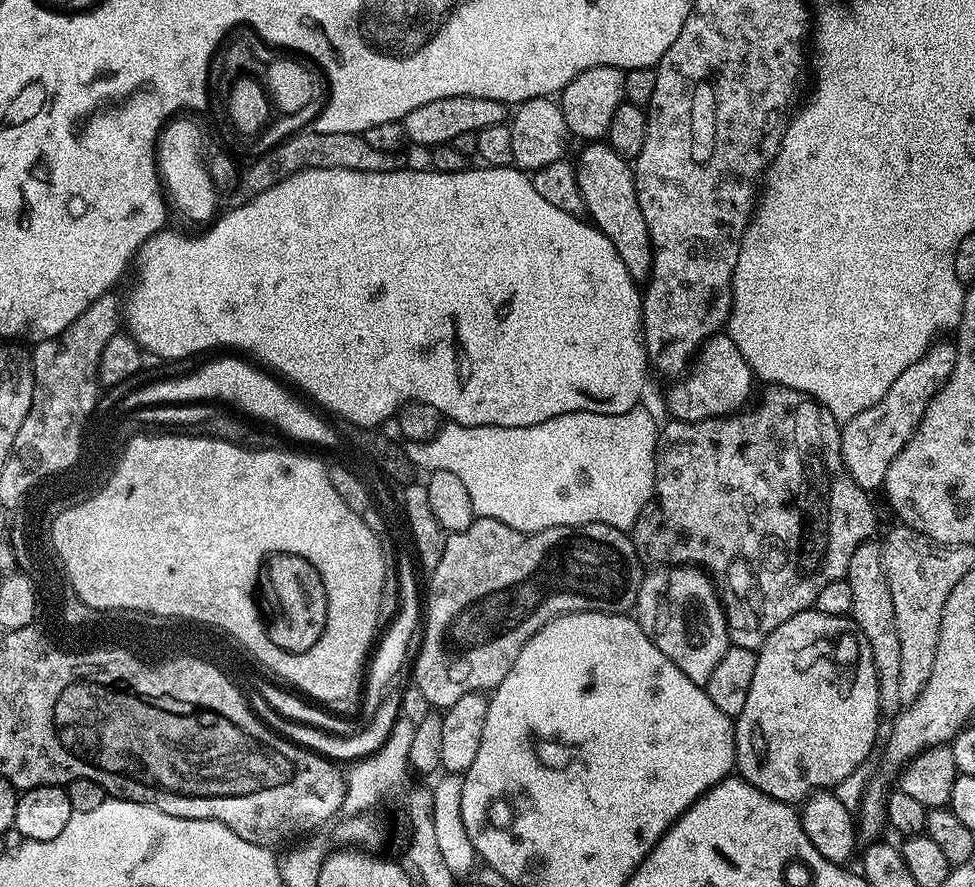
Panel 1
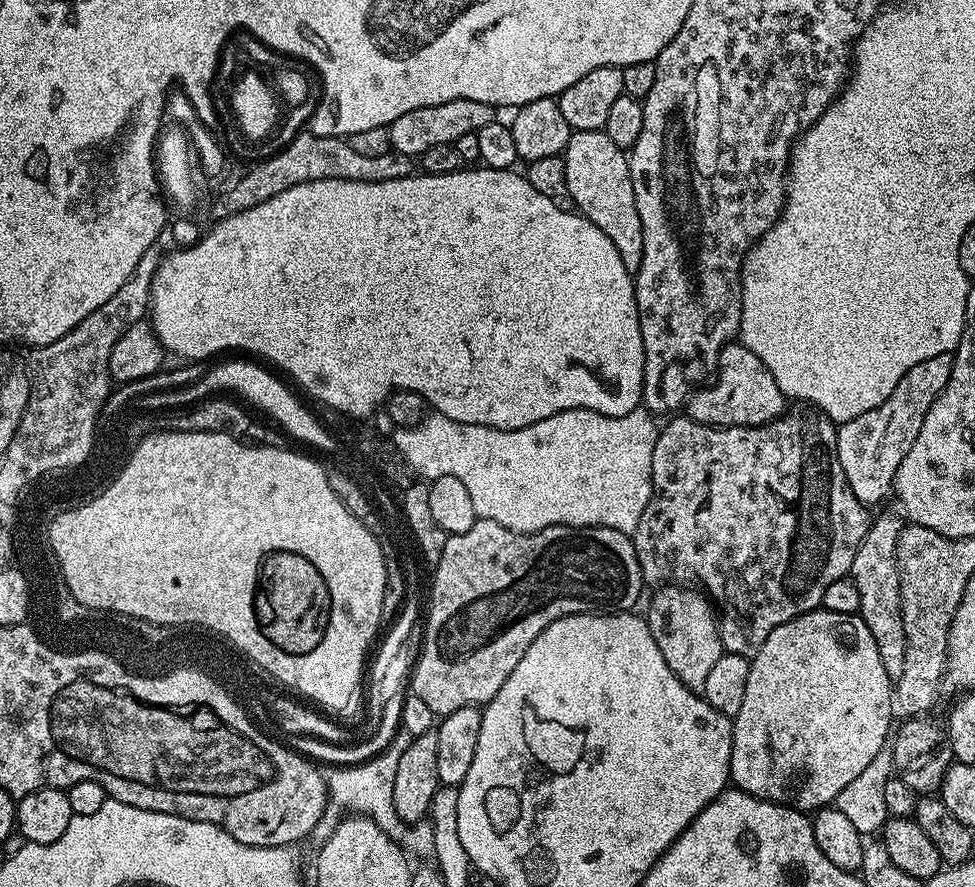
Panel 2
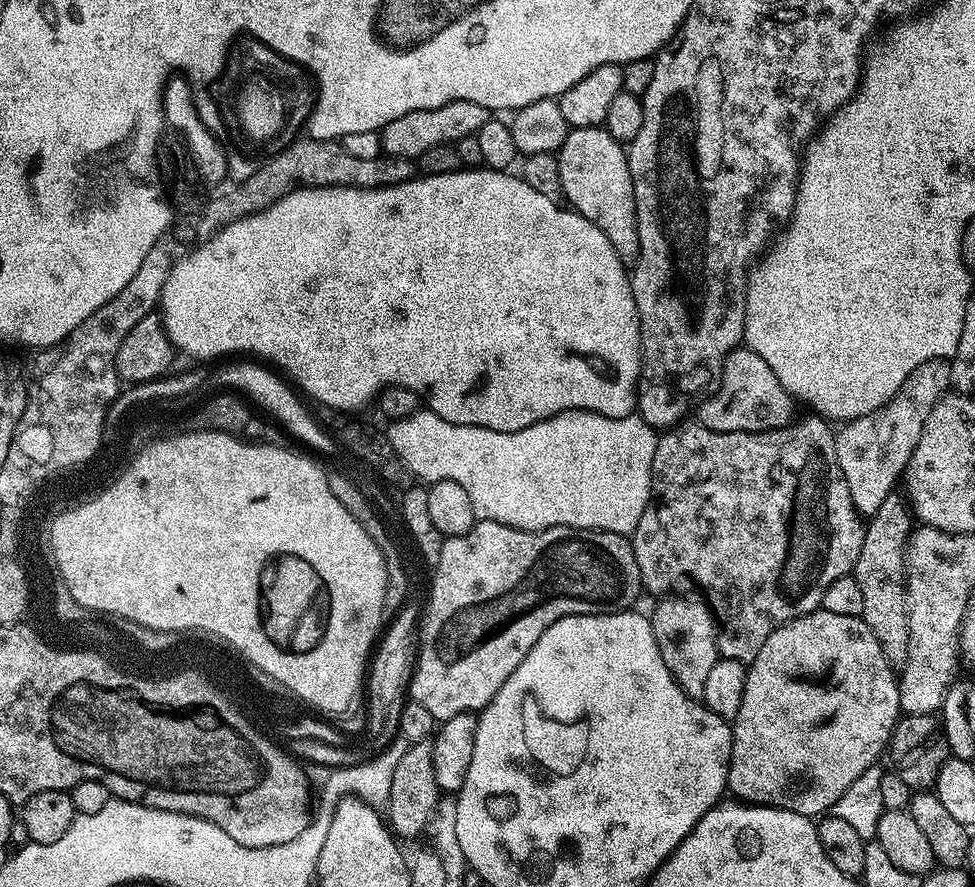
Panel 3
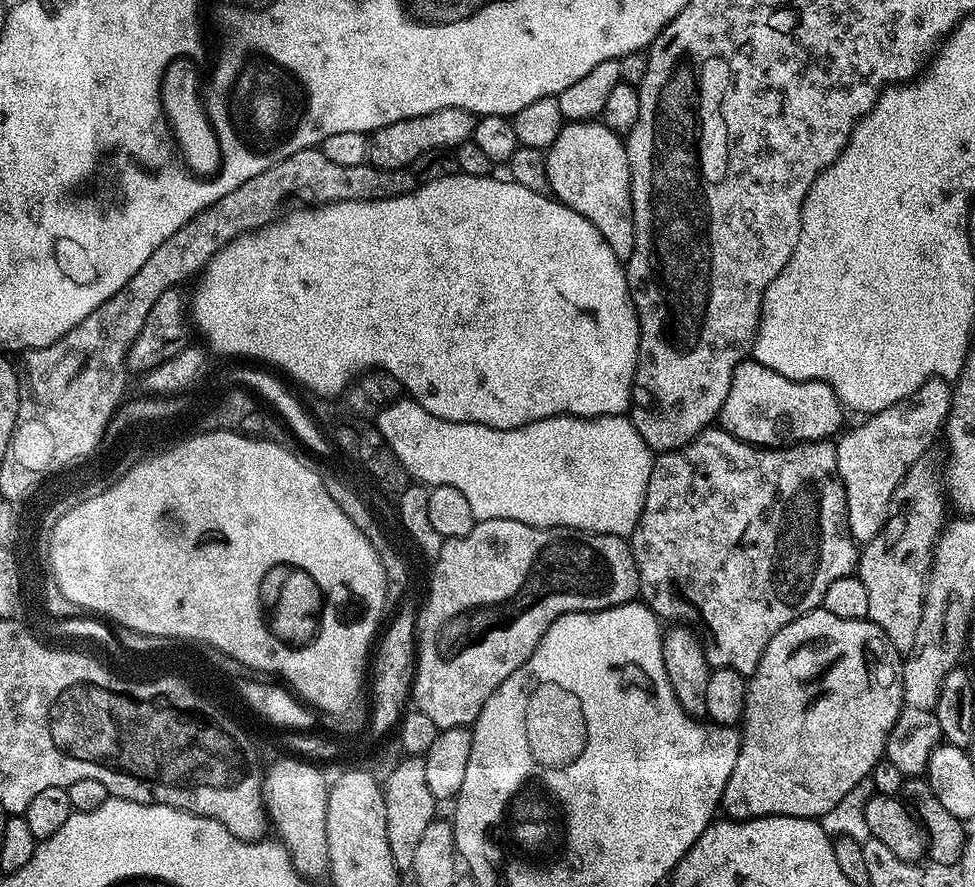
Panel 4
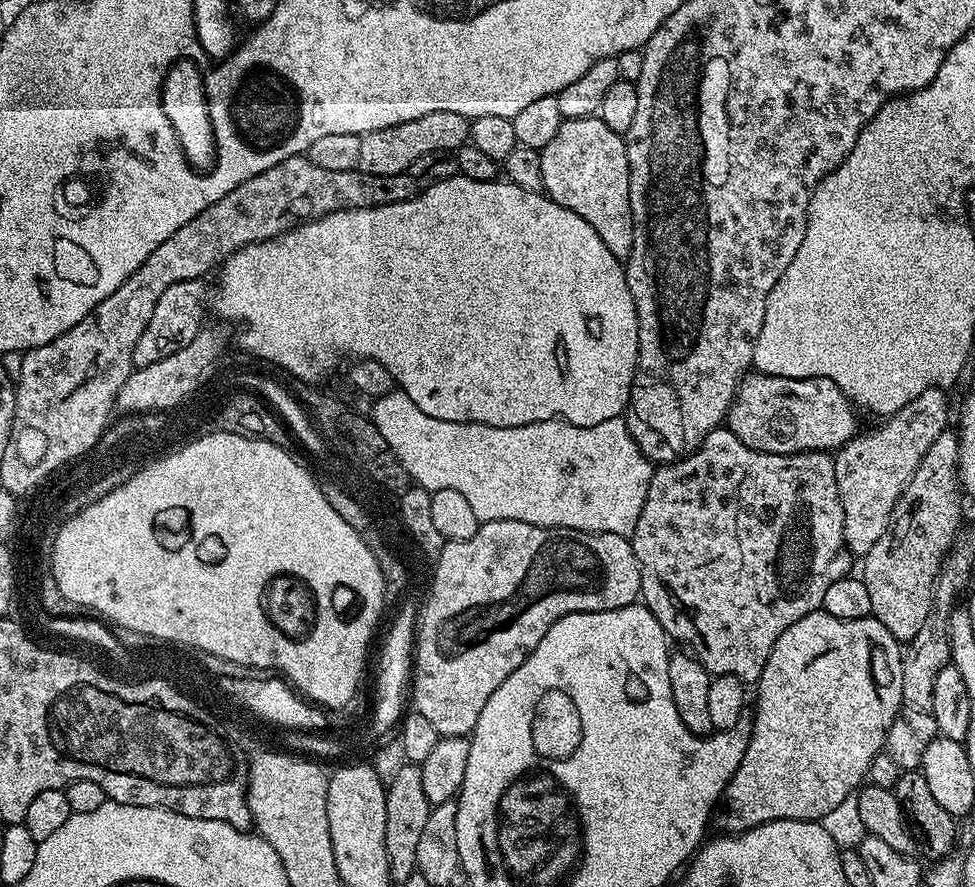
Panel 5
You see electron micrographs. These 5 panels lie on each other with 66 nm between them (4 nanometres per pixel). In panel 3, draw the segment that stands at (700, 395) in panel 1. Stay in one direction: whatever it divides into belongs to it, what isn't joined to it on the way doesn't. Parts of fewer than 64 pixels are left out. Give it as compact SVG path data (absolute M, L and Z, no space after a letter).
M741 346L726 358L718 390L699 405L698 423L715 432L773 432L776 428L787 428L793 423L792 404L794 397L786 390L786 386L782 386L782 382L778 382L774 370L770 370L770 366L766 366L766 362L762 362L762 358L758 358L751 348Z

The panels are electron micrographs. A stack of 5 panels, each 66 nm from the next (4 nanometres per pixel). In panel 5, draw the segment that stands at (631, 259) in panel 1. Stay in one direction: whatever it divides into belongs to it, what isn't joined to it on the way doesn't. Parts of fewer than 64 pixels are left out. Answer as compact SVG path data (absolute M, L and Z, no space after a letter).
M599 115L564 120L551 142L540 149L543 191L558 206L574 210L578 218L590 222L606 242L606 250L626 262L634 250L634 218L630 210L630 174L626 140L621 133L610 130Z

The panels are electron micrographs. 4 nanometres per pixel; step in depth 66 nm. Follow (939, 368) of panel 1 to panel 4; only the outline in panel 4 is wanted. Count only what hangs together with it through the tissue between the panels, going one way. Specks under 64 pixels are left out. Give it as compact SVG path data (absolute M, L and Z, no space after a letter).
M931 376L914 394L902 398L902 402L894 402L894 406L886 406L886 410L865 415L857 428L845 431L835 441L838 474L846 490L848 528L853 540L870 541L882 530L894 490L904 475L925 459L924 451L941 435L952 405L952 390L949 381Z

